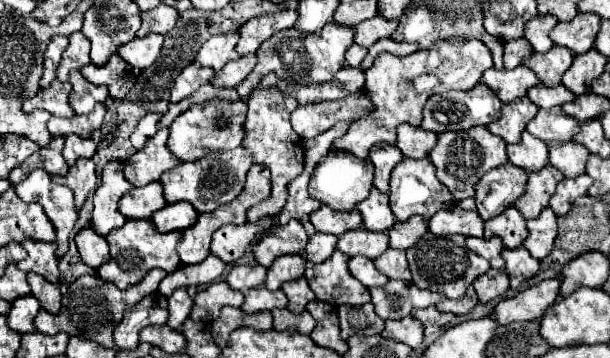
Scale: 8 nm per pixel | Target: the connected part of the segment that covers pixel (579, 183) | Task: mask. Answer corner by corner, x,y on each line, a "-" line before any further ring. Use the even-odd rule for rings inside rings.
583,174
581,178
565,178
565,180
559,182
555,194
549,200
549,206
553,208
553,212
557,216
565,216
571,210
573,202
579,196
587,194
589,186
591,186
591,178
587,174

